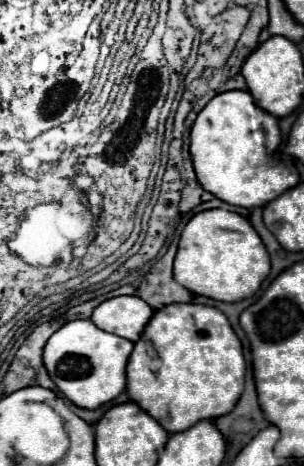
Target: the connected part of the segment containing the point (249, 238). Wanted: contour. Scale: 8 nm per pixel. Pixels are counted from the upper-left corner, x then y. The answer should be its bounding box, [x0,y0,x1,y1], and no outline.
[175,209,271,303]

